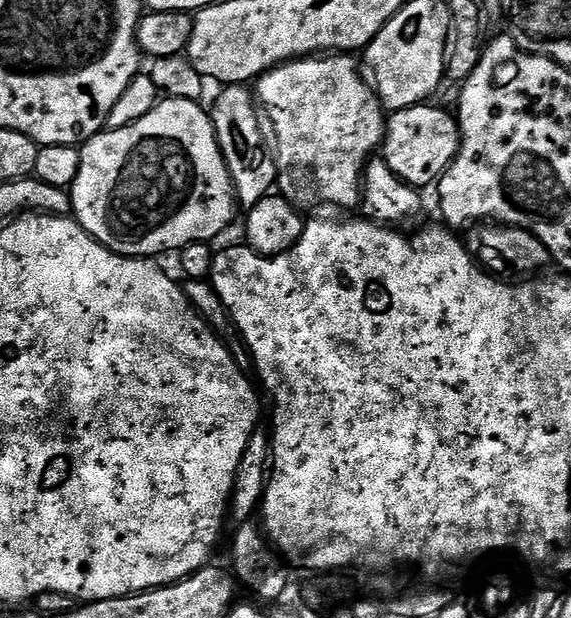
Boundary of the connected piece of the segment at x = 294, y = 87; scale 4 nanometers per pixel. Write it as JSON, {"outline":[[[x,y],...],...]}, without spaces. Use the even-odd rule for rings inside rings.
{"outline":[[[310,55],[304,59],[286,61],[270,73],[258,77],[255,82],[256,100],[264,116],[265,113],[269,116],[273,124],[273,137],[277,140],[276,188],[280,196],[296,205],[298,210],[306,211],[312,205],[338,205],[341,209],[349,209],[356,201],[358,204],[362,200],[361,178],[365,172],[365,162],[382,148],[387,117],[376,92],[363,76],[359,65],[357,70],[353,59],[349,55]]]}

